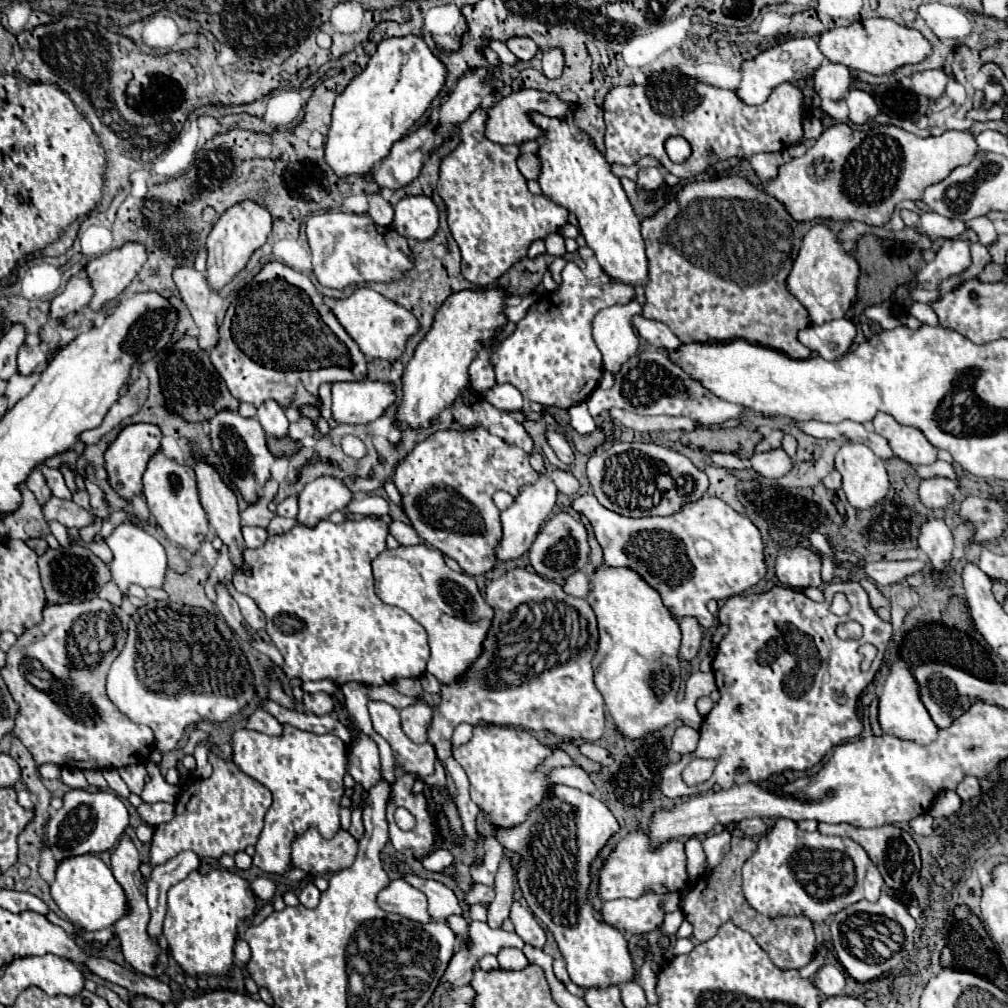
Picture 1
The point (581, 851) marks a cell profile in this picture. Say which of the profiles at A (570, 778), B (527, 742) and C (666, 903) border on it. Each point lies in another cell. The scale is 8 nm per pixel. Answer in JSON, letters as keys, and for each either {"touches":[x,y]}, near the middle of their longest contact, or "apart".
{"A":{"touches":[575,788]},"B":{"touches":[527,813]},"C":{"touches":[612,925]}}

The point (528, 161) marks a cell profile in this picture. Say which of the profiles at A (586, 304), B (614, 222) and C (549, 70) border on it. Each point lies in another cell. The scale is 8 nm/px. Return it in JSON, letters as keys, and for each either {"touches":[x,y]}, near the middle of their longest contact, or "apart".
{"A":"apart","B":{"touches":[538,159]},"C":"apart"}

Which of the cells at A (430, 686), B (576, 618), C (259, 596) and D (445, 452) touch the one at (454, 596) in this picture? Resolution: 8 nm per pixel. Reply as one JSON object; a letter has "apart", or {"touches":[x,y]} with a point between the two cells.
{"A":{"touches":[434,676]},"B":{"touches":[481,643]},"C":{"touches":[400,609]},"D":{"touches":[440,551]}}

